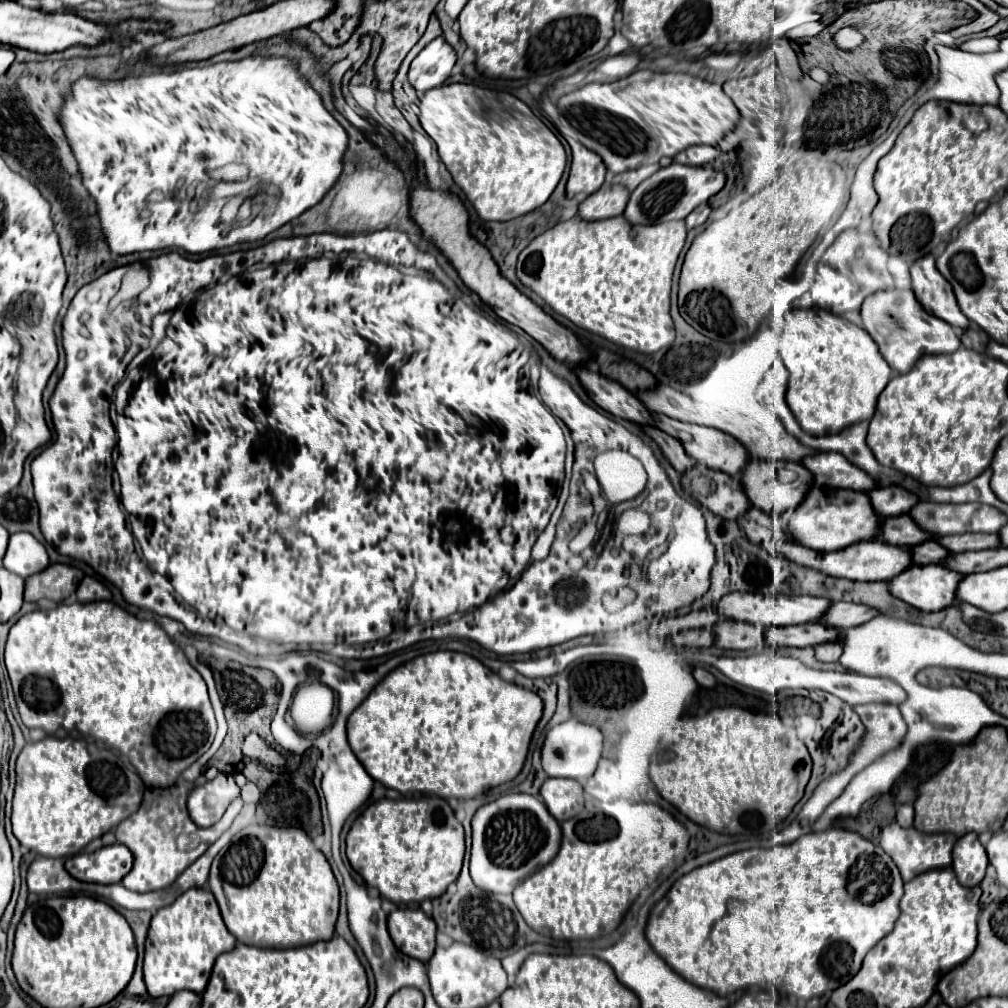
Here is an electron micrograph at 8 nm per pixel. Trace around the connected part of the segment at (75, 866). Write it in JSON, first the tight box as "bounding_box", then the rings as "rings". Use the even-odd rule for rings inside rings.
{"bounding_box":[66,844,132,884],"rings":[[[122,844],[104,846],[92,854],[78,854],[68,858],[66,870],[82,882],[114,884],[132,870],[132,852]]]}

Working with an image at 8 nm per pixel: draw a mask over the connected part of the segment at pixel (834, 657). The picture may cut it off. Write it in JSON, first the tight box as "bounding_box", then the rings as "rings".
{"bounding_box":[814,644,842,662],"rings":[[[818,644],[814,650],[820,662],[838,662],[842,656],[842,644]]]}

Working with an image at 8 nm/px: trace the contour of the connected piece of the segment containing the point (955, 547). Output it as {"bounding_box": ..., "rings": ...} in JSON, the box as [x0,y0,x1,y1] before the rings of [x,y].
{"bounding_box":[938,534,1002,552],"rings":[[[962,534],[962,536],[942,536],[938,540],[950,552],[970,552],[970,550],[988,550],[1002,546],[998,534]]]}

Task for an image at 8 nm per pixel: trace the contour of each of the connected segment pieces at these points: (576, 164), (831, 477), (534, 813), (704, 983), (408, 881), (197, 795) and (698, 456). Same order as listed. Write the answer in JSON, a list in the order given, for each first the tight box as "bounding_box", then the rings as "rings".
[{"bounding_box":[566,138,606,196],"rings":[[[570,138],[568,144],[572,148],[572,166],[566,184],[568,196],[576,196],[580,192],[590,196],[602,186],[606,176],[606,166],[596,152],[584,148],[580,142]]]},{"bounding_box":[806,452,878,492],"rings":[[[820,452],[814,460],[806,460],[806,468],[814,472],[816,484],[832,488],[850,488],[860,492],[870,492],[878,488],[876,480],[862,472],[858,466],[850,464],[842,454]]]},{"bounding_box":[470,794,560,894],"rings":[[[506,794],[478,808],[472,818],[472,856],[470,876],[486,892],[512,894],[530,874],[546,866],[560,848],[560,824],[548,808],[530,794]]]},{"bounding_box":[646,828,904,1000],"rings":[[[836,828],[836,830],[824,830],[824,832],[810,832],[810,834],[800,836],[792,844],[772,846],[772,848],[750,848],[750,850],[734,852],[734,854],[728,854],[720,860],[714,860],[706,866],[700,866],[700,868],[684,874],[668,890],[668,894],[666,894],[668,900],[662,898],[650,910],[650,918],[648,918],[648,926],[646,926],[646,938],[652,944],[652,948],[656,950],[656,954],[660,958],[664,958],[666,964],[672,966],[680,976],[684,976],[688,982],[692,982],[700,988],[716,992],[718,996],[728,996],[728,994],[732,994],[740,988],[748,988],[748,986],[762,986],[764,988],[766,984],[772,984],[778,990],[796,996],[798,1000],[810,1000],[812,996],[822,996],[826,992],[836,990],[838,986],[846,984],[860,970],[866,952],[878,940],[882,940],[888,932],[892,932],[894,922],[900,914],[898,900],[902,898],[902,894],[904,892],[902,892],[900,872],[898,872],[896,864],[892,862],[892,858],[880,846],[874,846],[870,840],[862,838],[860,834],[856,834],[852,830]]]},{"bounding_box":[346,796,464,904],"rings":[[[426,796],[422,800],[388,800],[382,798],[370,804],[352,824],[346,836],[346,856],[352,868],[366,880],[368,886],[380,890],[382,898],[394,904],[422,902],[426,898],[438,898],[446,888],[456,882],[464,860],[464,828],[458,824],[454,810],[444,798]]]},{"bounding_box":[188,774,240,828],"rings":[[[218,774],[214,782],[206,782],[196,786],[188,794],[188,812],[190,818],[200,826],[208,828],[216,824],[228,804],[240,796],[240,788],[236,786],[230,774]]]},{"bounding_box":[656,414,750,476],"rings":[[[656,414],[656,424],[660,430],[664,430],[666,434],[682,440],[686,452],[700,464],[712,468],[712,470],[720,470],[720,472],[726,472],[730,476],[740,476],[744,472],[744,466],[748,464],[750,456],[746,452],[746,448],[730,434],[726,432],[720,432],[716,428],[708,428],[708,426],[698,426],[698,424],[686,424],[686,422],[678,422],[674,418],[668,418],[668,416],[660,416]]]}]

